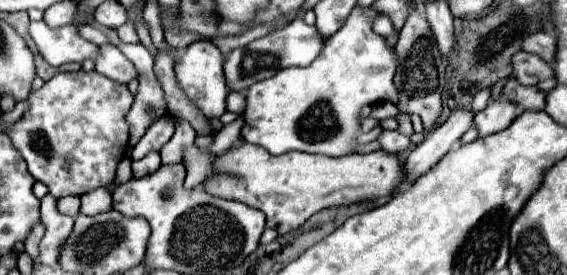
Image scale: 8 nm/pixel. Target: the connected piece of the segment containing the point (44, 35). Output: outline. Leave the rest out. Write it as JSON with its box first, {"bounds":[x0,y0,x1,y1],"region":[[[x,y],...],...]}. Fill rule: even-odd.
{"bounds":[29,21,99,65],"region":[[[31,21],[29,33],[39,47],[39,53],[49,65],[63,65],[63,63],[83,63],[85,59],[95,61],[99,55],[99,47],[91,41],[83,39],[77,31],[76,25],[66,25],[51,29],[41,21]]]}

